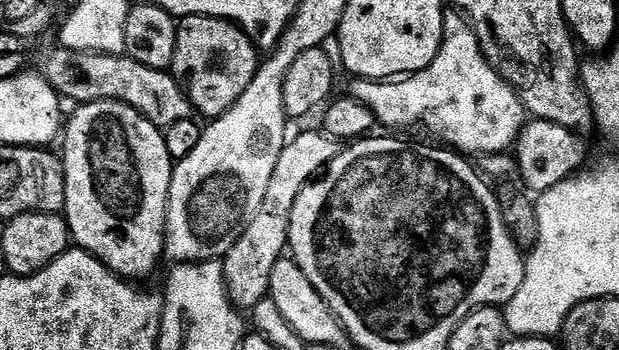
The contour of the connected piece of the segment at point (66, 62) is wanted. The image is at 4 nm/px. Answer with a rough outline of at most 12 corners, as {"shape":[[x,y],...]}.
{"shape":[[56,50],[62,100],[126,103],[162,129],[190,118],[168,70],[124,53]]}

